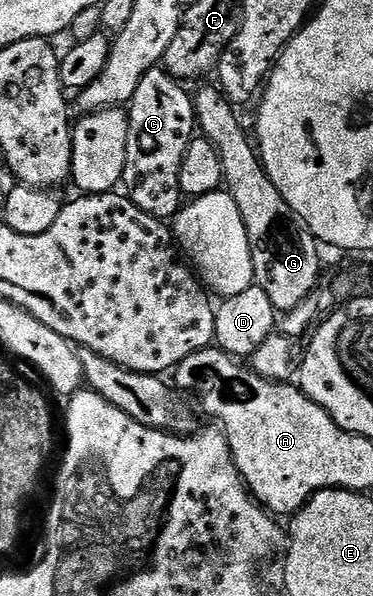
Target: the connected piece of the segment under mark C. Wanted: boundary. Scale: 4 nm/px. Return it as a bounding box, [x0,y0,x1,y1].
[121,68,197,220]

